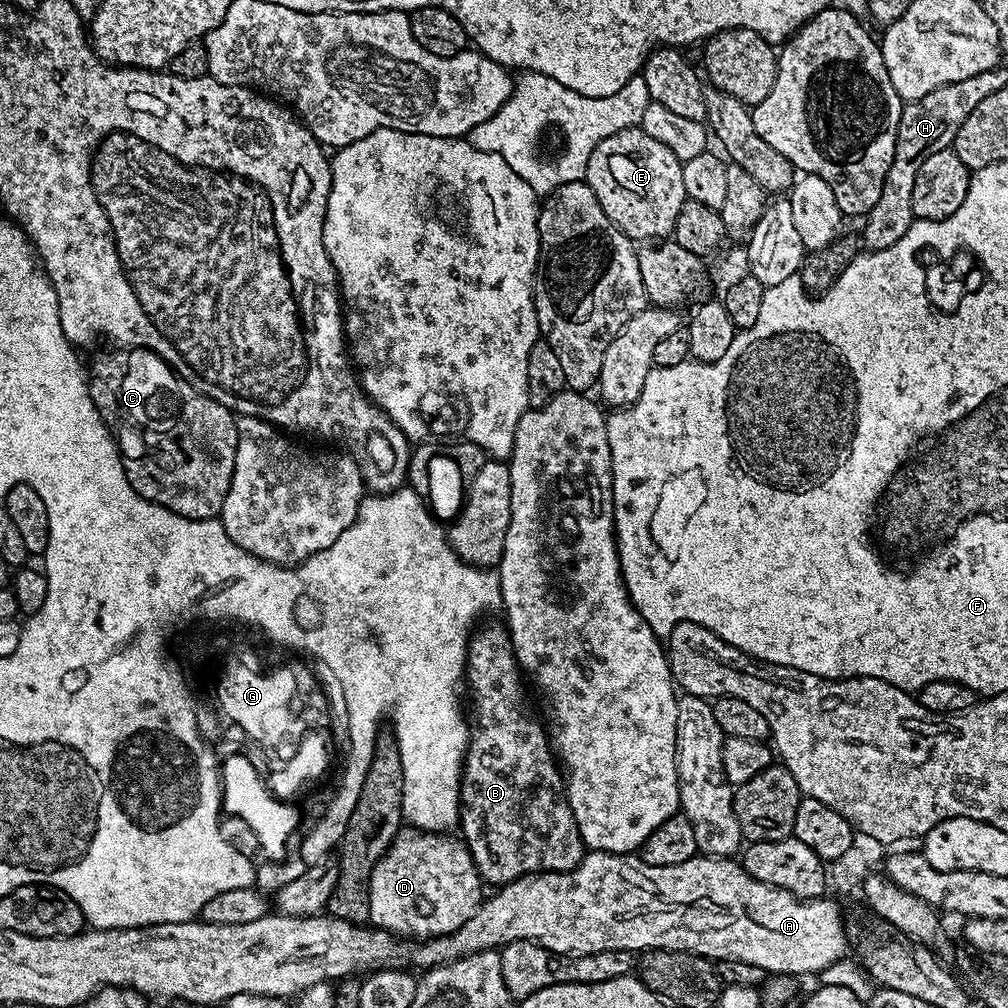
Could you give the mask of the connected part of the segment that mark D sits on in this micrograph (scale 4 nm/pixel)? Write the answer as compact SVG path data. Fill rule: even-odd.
M404 830L392 841L370 874L368 920L375 927L416 936L408 938L439 938L470 922L482 903L480 872L463 839L448 835Z

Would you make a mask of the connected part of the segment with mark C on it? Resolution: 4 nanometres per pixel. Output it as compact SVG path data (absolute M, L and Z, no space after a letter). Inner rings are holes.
M134 348L131 350L112 350L116 352L104 352L96 361L90 364L90 387L92 389L92 401L96 403L96 408L100 416L107 424L109 432L112 433L116 447L119 448L121 457L124 461L124 470L128 474L130 486L142 498L150 502L160 504L172 512L178 513L179 516L185 516L191 520L215 520L220 515L222 506L226 502L226 494L232 485L232 475L234 474L234 458L236 457L236 447L238 446L238 420L232 409L219 404L217 400L212 400L208 396L203 396L198 389L191 384L184 383L170 365L158 355L145 348Z

